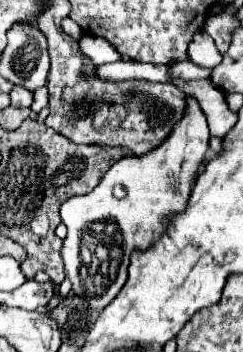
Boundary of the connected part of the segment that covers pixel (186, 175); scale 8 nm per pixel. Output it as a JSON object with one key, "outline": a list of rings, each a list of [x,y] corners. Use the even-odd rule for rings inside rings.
{"outline":[[[187,97],[185,117],[175,125],[171,135],[155,151],[143,157],[125,157],[117,161],[103,181],[84,195],[75,195],[61,205],[61,219],[67,225],[69,233],[63,243],[63,261],[65,273],[73,283],[73,291],[83,295],[83,285],[79,285],[79,239],[87,225],[95,221],[115,221],[123,233],[123,265],[119,265],[113,285],[103,293],[103,307],[119,293],[127,279],[127,261],[135,249],[147,249],[151,241],[159,239],[159,233],[165,229],[163,217],[169,213],[181,213],[187,207],[197,169],[201,167],[209,147],[209,127],[203,111],[199,109],[193,97]]]}

